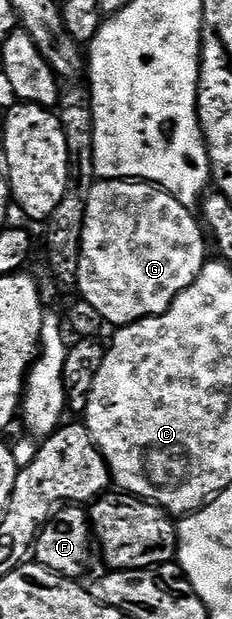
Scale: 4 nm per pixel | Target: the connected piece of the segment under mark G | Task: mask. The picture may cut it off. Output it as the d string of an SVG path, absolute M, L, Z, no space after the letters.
M98 179L90 188L85 226L82 227L76 284L80 297L89 302L108 325L115 320L128 320L132 324L149 316L160 316L171 308L177 294L183 293L196 280L207 263L205 238L204 227L192 209L181 205L181 202L155 184Z

